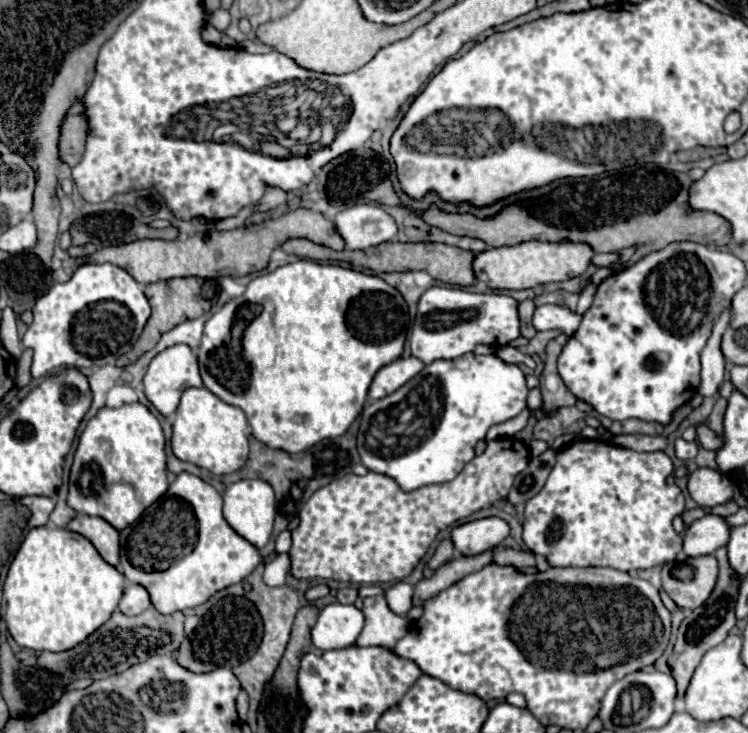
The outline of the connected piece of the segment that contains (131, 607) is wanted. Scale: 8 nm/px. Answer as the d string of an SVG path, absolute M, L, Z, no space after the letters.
M128 584L124 588L124 594L120 598L118 608L120 608L120 612L124 612L128 616L142 614L146 608L150 608L150 596L144 590L144 586L140 586L140 584Z

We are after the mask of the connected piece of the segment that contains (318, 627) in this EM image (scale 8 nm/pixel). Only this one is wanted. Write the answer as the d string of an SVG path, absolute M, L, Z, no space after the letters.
M328 604L312 628L312 642L320 650L348 648L356 642L364 626L364 614L356 606L348 604Z

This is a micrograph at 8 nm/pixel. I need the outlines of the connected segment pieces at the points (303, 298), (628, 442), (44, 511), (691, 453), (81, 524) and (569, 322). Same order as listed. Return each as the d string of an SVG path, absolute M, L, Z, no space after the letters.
M296 260L292 264L284 264L284 266L276 268L274 272L268 272L264 276L254 278L242 296L226 302L206 322L204 338L202 338L202 344L196 352L198 362L200 362L200 374L202 374L204 386L212 394L216 394L226 404L232 404L232 406L238 406L244 410L254 438L258 438L260 442L264 442L270 448L286 450L290 454L302 452L302 450L322 442L326 438L342 436L350 428L350 424L360 416L374 374L382 366L386 366L402 356L402 348L404 348L404 340L406 340L406 322L408 322L408 306L406 306L404 298L400 296L400 292L396 288L388 286L382 278L378 278L374 274L364 274L364 272L356 272L350 268L342 268L342 266L318 264L314 260Z
M620 434L620 436L614 436L612 442L618 444L618 446L624 446L624 448L636 450L636 452L666 450L666 438L664 438L664 436L642 436L642 434L626 436L626 434Z
M26 496L20 500L28 510L30 510L30 518L26 520L26 528L34 528L34 526L44 526L48 522L50 512L54 510L54 498L50 496Z
M682 438L676 440L676 456L680 460L684 460L684 462L686 460L692 460L696 456L696 452L698 452L698 444L696 442L686 442Z
M76 516L68 524L68 530L78 532L84 538L88 538L108 564L112 564L112 566L120 564L120 560L118 560L118 550L120 550L120 546L118 546L118 530L114 526L110 526L108 522L104 522L102 518Z
M544 304L538 306L534 312L534 326L536 330L562 330L564 334L572 336L578 326L580 326L582 316L568 310L566 306L558 306L558 304Z

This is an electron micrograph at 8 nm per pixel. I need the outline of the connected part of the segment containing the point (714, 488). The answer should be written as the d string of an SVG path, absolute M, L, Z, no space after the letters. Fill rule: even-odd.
M696 468L688 476L688 492L702 508L724 504L732 498L732 480L712 468ZM726 488L726 492L724 492Z

